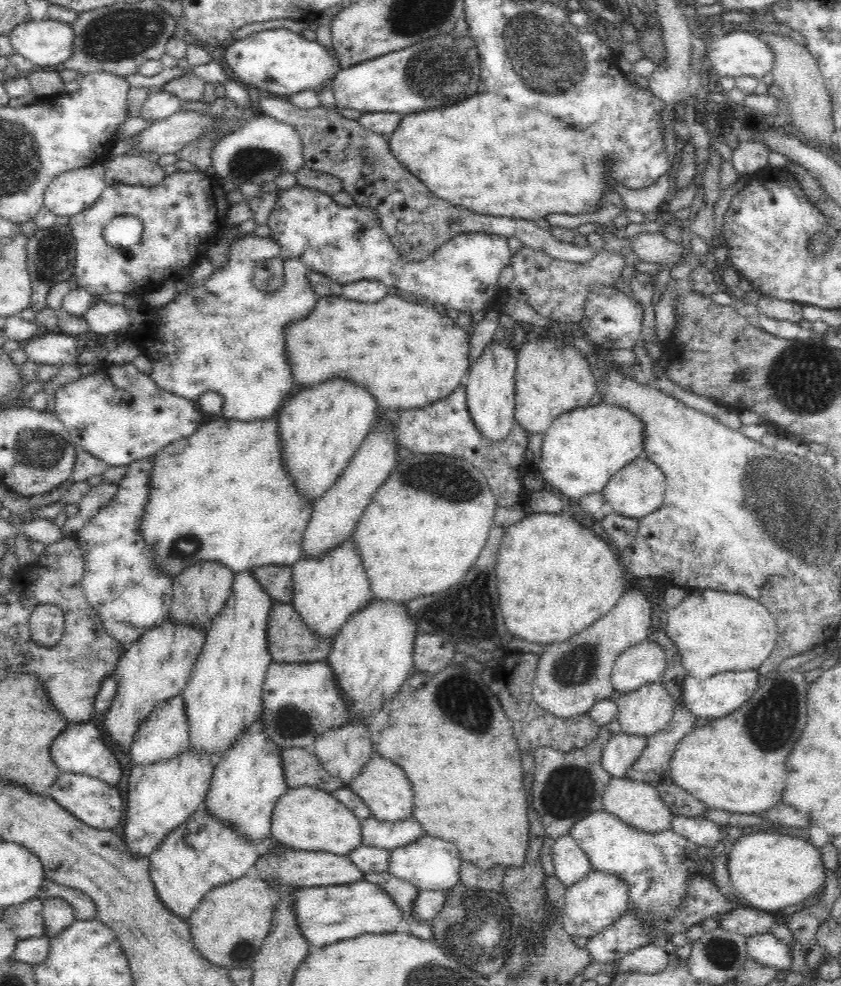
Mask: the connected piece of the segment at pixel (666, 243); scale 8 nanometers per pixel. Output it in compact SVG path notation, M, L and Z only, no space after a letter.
M640 232L632 238L624 239L622 241L628 241L630 247L635 255L638 255L640 262L646 263L658 263L667 266L669 270L676 264L680 256L682 256L682 248L674 242L667 240L663 234L659 232Z

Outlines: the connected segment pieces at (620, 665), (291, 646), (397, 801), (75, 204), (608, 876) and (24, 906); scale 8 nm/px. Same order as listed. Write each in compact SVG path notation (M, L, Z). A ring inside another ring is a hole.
M647 638L627 648L615 660L611 681L619 693L642 685L660 682L666 670L666 653L662 645Z
M273 601L266 622L266 645L272 661L277 663L311 663L326 659L332 650L332 637L324 638L310 631L292 603Z
M373 753L370 762L366 764L366 768L354 777L349 787L370 809L370 817L374 817L378 821L390 823L403 821L408 817L412 817L413 811L416 810L413 804L412 785L402 768L376 753Z
M101 163L74 168L58 175L46 188L43 206L56 216L72 216L90 208L107 187Z
M590 871L576 884L571 884L565 892L564 906L560 914L562 927L570 936L590 938L605 926L618 920L626 912L628 885L614 873Z
M37 896L17 905L6 907L2 920L17 939L44 935L43 900Z

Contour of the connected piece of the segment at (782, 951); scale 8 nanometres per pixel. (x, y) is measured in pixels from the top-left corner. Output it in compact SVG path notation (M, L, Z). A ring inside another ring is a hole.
M771 932L746 937L747 953L760 964L786 970L792 960L792 949Z

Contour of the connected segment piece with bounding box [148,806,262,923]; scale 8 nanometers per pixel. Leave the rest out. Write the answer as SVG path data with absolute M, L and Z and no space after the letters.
M200 806L149 856L150 880L164 907L188 923L201 898L213 888L243 877L254 866L261 850L262 846L247 842L238 830L218 821L206 807Z

